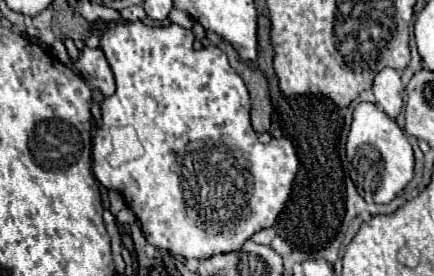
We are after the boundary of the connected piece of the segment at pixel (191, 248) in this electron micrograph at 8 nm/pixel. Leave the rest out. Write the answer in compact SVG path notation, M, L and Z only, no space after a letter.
M119 22L119 24L109 26L109 30L101 36L101 50L105 52L107 62L115 74L117 90L113 96L107 96L101 104L101 124L93 138L93 174L105 188L113 188L123 194L127 206L141 220L141 228L143 228L149 244L153 244L159 250L169 250L175 256L205 260L215 254L235 252L255 232L275 226L277 216L281 214L281 210L285 208L285 202L289 200L293 180L295 180L295 174L299 168L299 158L297 158L297 150L289 138L279 138L279 140L273 140L271 144L261 144L257 140L257 132L253 130L253 126L249 122L249 112L251 112L249 92L247 92L241 76L229 66L227 54L221 52L213 44L209 44L201 50L193 50L193 40L195 40L193 32L187 28L181 28L177 24L145 26L143 22Z

